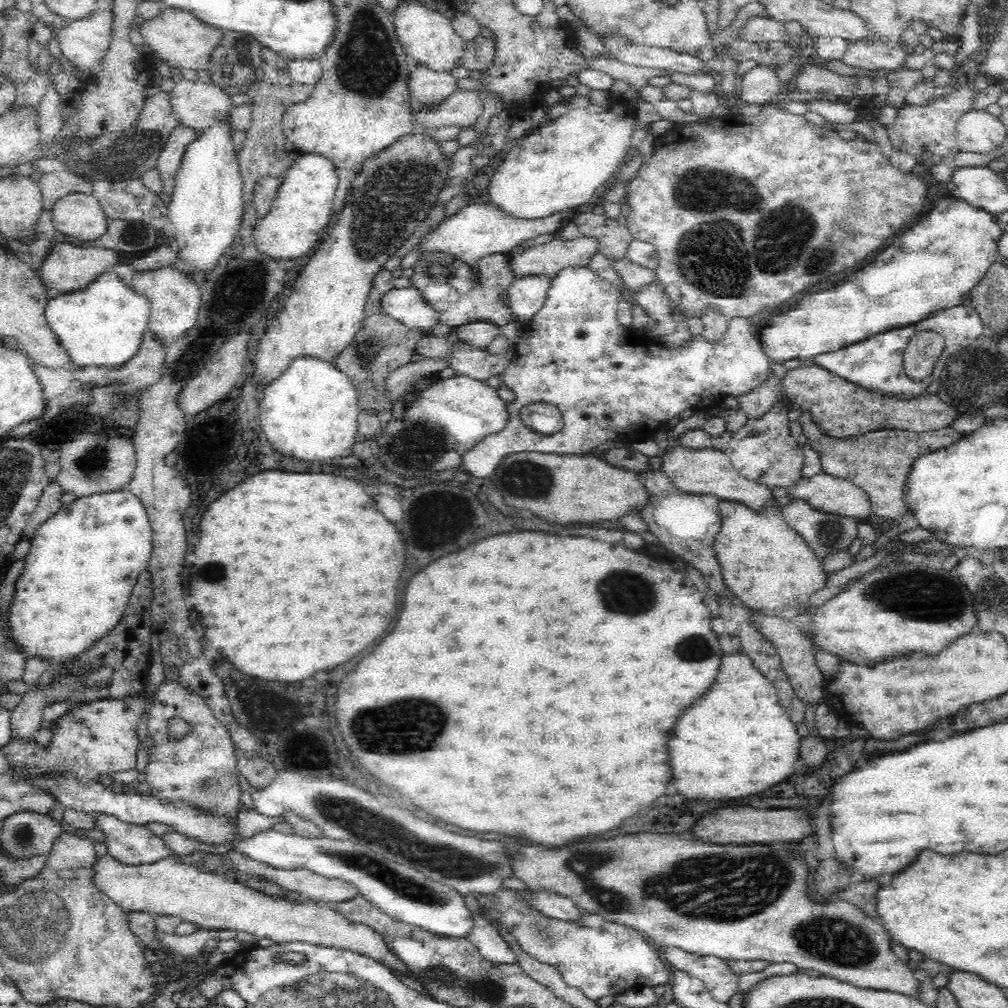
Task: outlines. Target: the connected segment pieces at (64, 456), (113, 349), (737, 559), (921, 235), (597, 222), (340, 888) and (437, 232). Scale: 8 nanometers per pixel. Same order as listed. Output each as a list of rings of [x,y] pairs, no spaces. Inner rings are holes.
[[[78,433],[61,446],[61,471],[55,481],[66,494],[82,498],[93,494],[116,492],[126,488],[132,480],[136,459],[130,439],[112,433]]]
[[[108,272],[84,290],[60,293],[48,300],[43,313],[48,330],[72,366],[112,369],[136,354],[146,329],[148,304],[127,287],[116,274]]]
[[[719,501],[719,509],[721,526],[714,536],[712,550],[722,580],[737,601],[758,612],[785,607],[803,609],[803,603],[823,588],[827,574],[820,569],[820,558],[785,524],[778,509],[756,515],[748,507],[730,501]]]
[[[940,199],[926,217],[920,220],[920,224],[914,224],[908,232],[904,232],[900,238],[896,238],[894,244],[892,244],[890,248],[886,248],[886,250],[876,258],[874,264],[870,264],[870,266],[862,268],[860,272],[856,272],[854,280],[848,280],[848,282],[844,282],[844,284],[838,284],[838,286],[834,286],[834,288],[830,288],[830,290],[820,290],[820,292],[814,292],[814,294],[805,294],[788,312],[772,316],[767,321],[764,328],[755,332],[756,339],[758,339],[758,343],[760,343],[760,349],[764,351],[764,354],[766,354],[772,363],[784,363],[786,360],[792,360],[792,358],[808,361],[812,356],[816,356],[820,353],[835,351],[836,349],[862,342],[871,336],[922,322],[935,312],[963,305],[969,292],[980,282],[980,279],[989,270],[989,267],[999,261],[1000,256],[997,254],[997,241],[1000,238],[1000,234],[1002,235],[1003,232],[1000,232],[1000,228],[992,222],[992,216],[990,216],[990,214],[968,205],[964,200]]]
[[[580,213],[574,220],[579,225],[580,235],[600,241],[600,253],[612,261],[627,257],[628,248],[634,242],[623,220],[611,219],[605,214]]]
[[[232,852],[228,854],[232,861],[236,861],[236,865],[240,865],[240,869],[247,870],[247,872],[262,872],[268,880],[275,880],[278,884],[282,884],[294,892],[301,892],[311,900],[323,899],[327,904],[337,904],[362,895],[360,889],[350,880],[322,876],[307,869],[278,871],[264,864],[252,863],[250,860],[245,860],[243,856],[236,856]]]
[[[469,204],[461,208],[455,215],[447,217],[436,229],[426,235],[421,241],[423,258],[434,251],[446,251],[455,254],[460,261],[474,265],[486,255],[504,254],[510,248],[516,247],[544,234],[557,236],[562,230],[564,215],[552,213],[550,216],[532,220],[510,219],[498,213],[494,207],[485,204]]]

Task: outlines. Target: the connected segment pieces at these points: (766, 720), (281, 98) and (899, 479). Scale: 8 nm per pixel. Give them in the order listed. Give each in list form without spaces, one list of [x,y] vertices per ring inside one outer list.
[[[742,650],[734,654],[723,653],[714,684],[688,708],[684,708],[670,730],[670,738],[666,742],[668,766],[672,774],[670,782],[674,790],[688,800],[710,802],[724,798],[744,798],[782,782],[796,764],[798,746],[800,738],[794,724],[780,706],[776,689],[756,668],[754,661]]]
[[[262,47],[260,59],[263,69],[261,84],[257,87],[256,94],[253,96],[251,125],[244,135],[244,150],[238,156],[239,171],[244,185],[243,199],[246,206],[252,198],[252,186],[254,186],[256,180],[261,176],[266,176],[266,174],[283,178],[288,169],[306,154],[283,134],[283,114],[288,107],[305,103],[315,89],[312,85],[294,84],[289,75],[289,62],[280,53]]]
[[[802,412],[797,420],[798,424],[802,426],[806,444],[816,451],[821,472],[852,482],[854,487],[860,489],[864,496],[868,497],[869,514],[872,513],[880,518],[896,519],[905,512],[900,496],[902,488],[904,488],[904,476],[909,474],[909,467],[914,459],[932,452],[931,450],[954,444],[962,436],[950,426],[938,432],[938,438],[942,438],[942,440],[936,440],[936,436],[932,436],[932,432],[894,429],[874,431],[852,439],[832,439],[816,430],[808,413]]]

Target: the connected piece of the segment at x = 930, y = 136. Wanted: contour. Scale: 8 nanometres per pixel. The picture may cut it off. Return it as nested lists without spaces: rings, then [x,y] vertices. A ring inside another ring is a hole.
[[[963,86],[941,96],[928,105],[906,104],[895,108],[894,122],[886,126],[888,138],[891,140],[893,148],[914,154],[918,158],[918,162],[924,162],[920,158],[923,152],[941,155],[944,160],[949,161],[950,156],[954,156],[956,152],[960,151],[955,137],[956,125],[964,114],[972,110],[973,99],[975,98],[973,92],[974,90]]]

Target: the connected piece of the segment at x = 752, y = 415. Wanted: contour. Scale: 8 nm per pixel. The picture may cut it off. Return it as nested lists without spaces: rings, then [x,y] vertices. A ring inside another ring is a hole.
[[[774,375],[761,387],[738,397],[741,408],[749,419],[762,418],[774,405],[778,404],[778,378]]]

